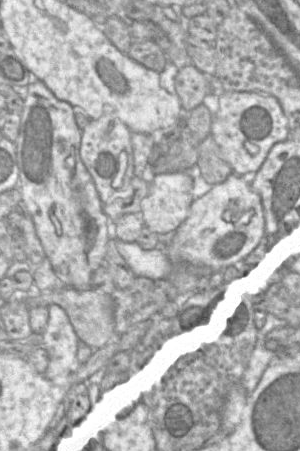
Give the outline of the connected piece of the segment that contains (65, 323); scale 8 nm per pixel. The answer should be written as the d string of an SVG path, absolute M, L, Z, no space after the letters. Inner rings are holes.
M51 305L49 322L42 335L42 346L49 354L50 363L44 376L61 387L70 387L68 378L92 356L92 350L81 342L66 311Z

